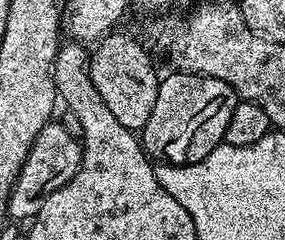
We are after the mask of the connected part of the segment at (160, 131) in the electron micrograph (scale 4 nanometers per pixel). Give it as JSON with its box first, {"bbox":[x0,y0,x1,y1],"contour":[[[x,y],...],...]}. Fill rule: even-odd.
{"bbox":[142,72,238,166],"contour":[[[187,72],[171,73],[165,73],[160,79],[158,100],[154,100],[150,120],[146,120],[142,131],[142,145],[149,159],[189,166],[206,160],[206,156],[223,143],[226,124],[230,124],[238,96],[226,80]]]}

